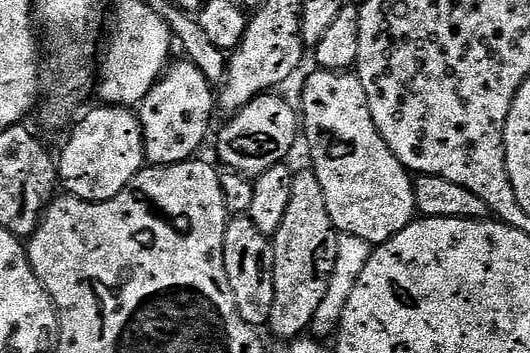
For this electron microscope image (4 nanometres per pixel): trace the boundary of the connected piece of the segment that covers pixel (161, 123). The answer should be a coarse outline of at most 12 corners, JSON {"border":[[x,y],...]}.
{"border":[[174,59],[139,115],[150,165],[182,164],[209,132],[215,88]]}

